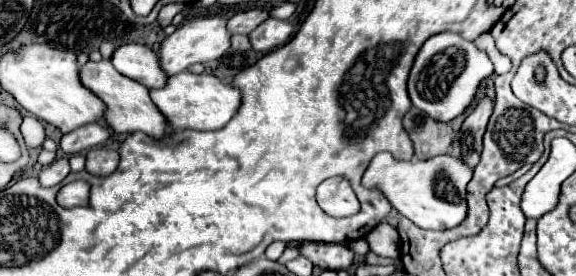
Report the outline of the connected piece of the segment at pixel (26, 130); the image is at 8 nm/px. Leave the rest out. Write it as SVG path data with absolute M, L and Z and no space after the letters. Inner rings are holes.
M23 113L23 121L21 121L21 133L25 137L25 145L35 149L35 147L41 147L43 139L45 139L45 129L41 125L39 119L35 119L33 115L29 113Z

